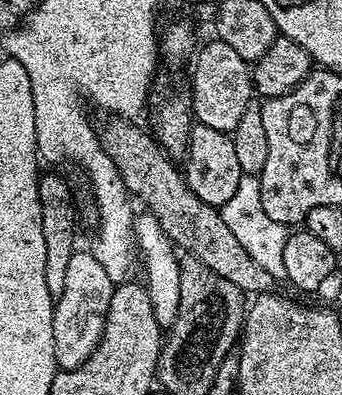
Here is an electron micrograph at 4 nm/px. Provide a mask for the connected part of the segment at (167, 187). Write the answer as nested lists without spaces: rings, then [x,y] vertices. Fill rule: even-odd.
[[[111,117],[104,127],[98,128],[99,143],[105,149],[109,161],[121,173],[121,181],[125,181],[128,192],[136,200],[144,203],[146,210],[165,229],[172,243],[183,255],[191,255],[201,265],[205,265],[217,277],[225,277],[225,281],[233,281],[237,289],[244,293],[267,293],[277,283],[276,276],[265,273],[245,248],[241,241],[233,237],[229,225],[225,225],[220,208],[205,205],[189,189],[184,172],[174,167],[162,147],[146,130],[138,127],[138,122],[130,118]]]

